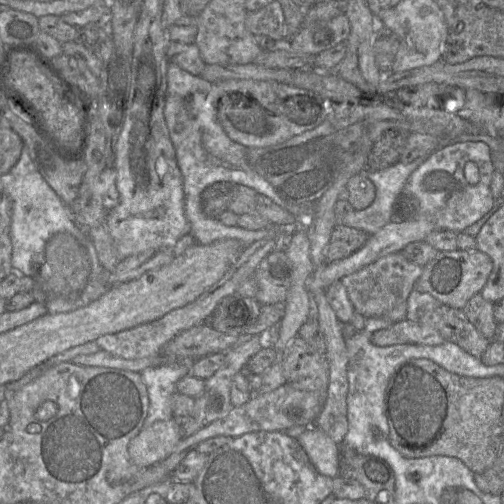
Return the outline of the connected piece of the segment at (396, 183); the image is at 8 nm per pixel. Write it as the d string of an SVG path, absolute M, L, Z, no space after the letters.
M418 158L409 164L397 162L378 171L365 170L363 173L373 183L376 196L370 206L363 210L352 210L339 224L363 230L369 236L396 217L398 198L404 193L404 186L411 173L416 170L427 158Z

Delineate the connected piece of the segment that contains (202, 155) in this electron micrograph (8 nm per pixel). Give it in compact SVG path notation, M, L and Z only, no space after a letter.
M170 63L168 67L167 81L164 118L182 174L185 215L196 243L209 245L220 240L236 239L244 245L250 245L262 239L278 239L284 247L285 234L278 225L269 225L261 230L246 230L238 226L225 226L218 219L207 217L202 211L203 190L215 182L230 182L250 187L295 215L299 219L299 225L302 224L302 220L310 217L314 204L287 204L273 186L249 166L246 157L248 148L231 140L217 119L211 101L211 82L200 75L193 75L183 70L174 63Z

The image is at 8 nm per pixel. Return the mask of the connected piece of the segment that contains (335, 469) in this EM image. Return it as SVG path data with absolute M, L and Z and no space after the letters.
M309 426L297 438L316 470L327 477L339 476L339 448L326 433Z

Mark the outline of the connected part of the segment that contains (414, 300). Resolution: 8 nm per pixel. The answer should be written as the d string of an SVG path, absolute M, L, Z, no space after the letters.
M411 291L406 319L437 330L446 342L453 342L469 354L481 358L490 341L470 323L461 309L447 306L428 293Z

